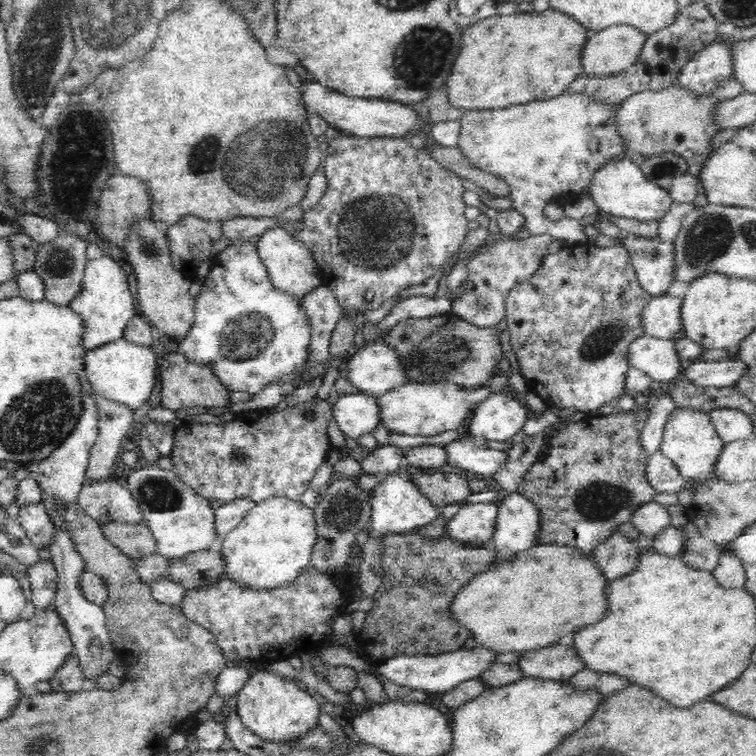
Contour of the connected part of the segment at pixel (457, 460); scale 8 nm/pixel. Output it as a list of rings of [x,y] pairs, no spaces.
[[[469,439],[452,442],[446,445],[446,449],[448,449],[447,467],[458,466],[482,478],[494,475],[498,470],[506,468],[510,460],[509,451],[488,448]]]

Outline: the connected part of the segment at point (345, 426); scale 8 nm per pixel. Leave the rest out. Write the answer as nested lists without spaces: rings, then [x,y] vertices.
[[[358,394],[342,395],[333,405],[334,418],[345,438],[355,443],[364,434],[372,434],[385,424],[385,414],[378,397]]]

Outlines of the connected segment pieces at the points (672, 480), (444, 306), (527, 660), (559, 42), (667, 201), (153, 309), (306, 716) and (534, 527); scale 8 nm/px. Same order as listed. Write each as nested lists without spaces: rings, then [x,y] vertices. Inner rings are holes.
[[[662,449],[653,452],[648,460],[648,479],[656,485],[658,492],[678,493],[687,482],[678,465]]]
[[[412,296],[411,298],[398,297],[391,313],[376,324],[377,331],[385,335],[402,321],[431,318],[451,313],[451,304],[452,302],[446,298],[430,299],[422,296]]]
[[[569,639],[522,652],[519,662],[529,677],[568,680],[588,669],[588,662]]]
[[[546,9],[542,12],[512,13],[509,15],[492,15],[488,20],[474,24],[464,36],[462,54],[453,69],[453,76],[446,82],[450,101],[454,105],[468,110],[502,109],[509,106],[526,104],[554,98],[568,91],[570,84],[576,83],[584,69],[584,48],[588,44],[591,32],[578,19]]]
[[[628,154],[610,162],[598,172],[590,195],[596,199],[596,203],[603,211],[639,221],[660,221],[672,210],[674,204],[670,191],[650,181],[642,167],[635,164]]]
[[[142,222],[136,227],[138,227],[136,234],[133,234],[132,230],[128,248],[123,252],[123,260],[132,264],[137,275],[138,298],[136,302],[155,331],[166,334],[170,341],[180,344],[191,336],[190,332],[196,321],[197,297],[190,294],[191,282],[172,268],[165,234],[155,228],[154,222]]]
[[[259,671],[252,674],[248,684],[237,696],[237,714],[242,717],[246,726],[260,738],[283,748],[301,747],[304,738],[308,738],[316,728],[321,728],[322,708],[318,704],[318,696],[300,683],[284,681],[276,673]]]
[[[514,492],[502,501],[498,528],[490,545],[498,549],[501,562],[510,562],[516,554],[538,545],[540,532],[540,507],[522,493]]]

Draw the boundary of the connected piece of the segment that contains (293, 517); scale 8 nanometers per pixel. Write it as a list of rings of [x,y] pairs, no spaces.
[[[276,495],[261,500],[238,526],[224,535],[220,549],[228,560],[226,576],[244,581],[250,587],[286,586],[308,566],[313,565],[314,550],[318,546],[318,521],[316,509],[306,505],[303,497],[294,499],[290,495]]]

